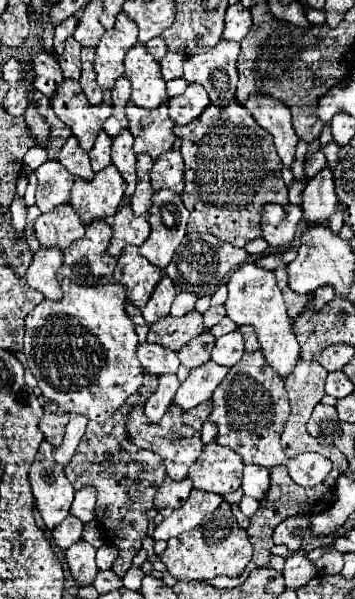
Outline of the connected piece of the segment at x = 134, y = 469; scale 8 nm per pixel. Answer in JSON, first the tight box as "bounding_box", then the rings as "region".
{"bounding_box":[67,374,165,578],"region":[[[145,374],[143,384],[139,390],[119,408],[119,412],[105,422],[89,422],[87,430],[81,438],[81,444],[67,464],[67,478],[73,484],[75,490],[83,486],[93,486],[97,490],[97,506],[95,516],[99,524],[103,526],[105,540],[109,544],[115,544],[119,550],[119,558],[111,566],[111,570],[123,578],[125,572],[133,564],[133,556],[141,550],[141,540],[147,534],[147,518],[145,512],[153,508],[155,494],[159,490],[159,484],[165,480],[165,468],[163,460],[155,456],[153,452],[147,452],[143,448],[137,448],[129,438],[125,430],[125,416],[135,404],[143,404],[153,392],[157,390],[157,376]]]}

